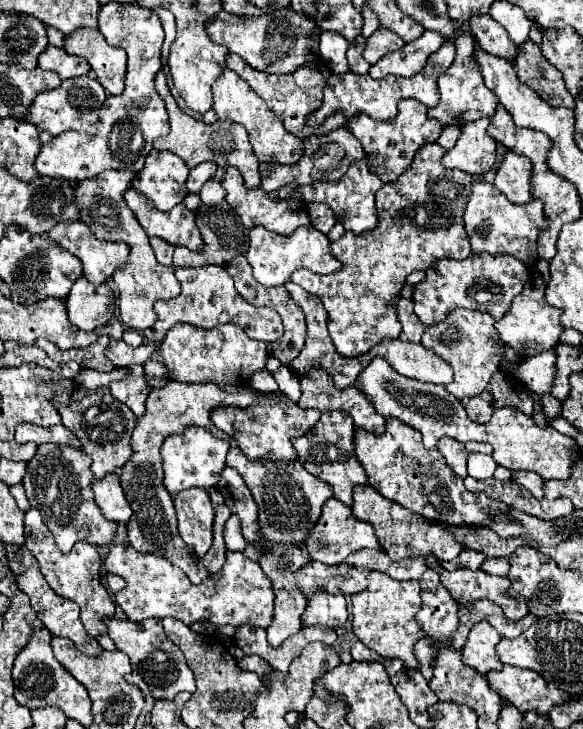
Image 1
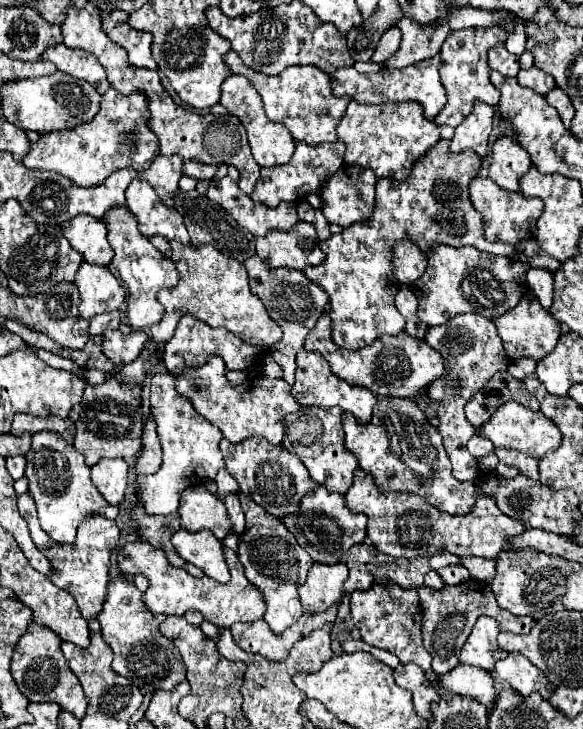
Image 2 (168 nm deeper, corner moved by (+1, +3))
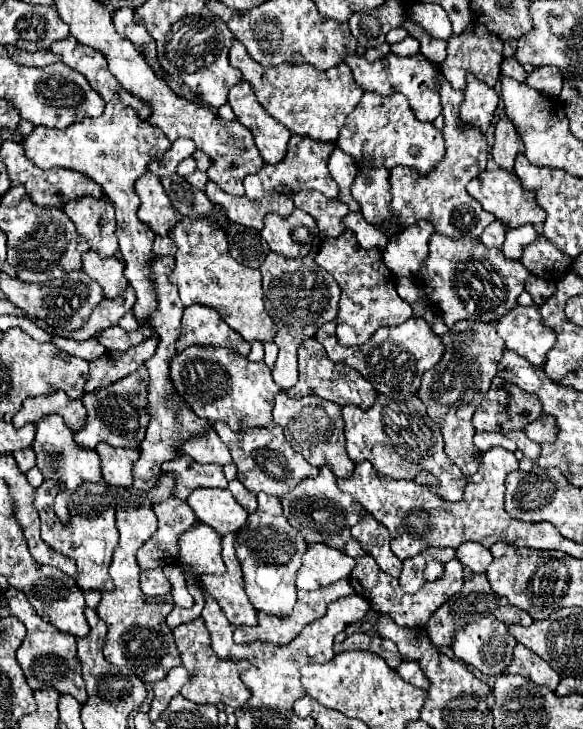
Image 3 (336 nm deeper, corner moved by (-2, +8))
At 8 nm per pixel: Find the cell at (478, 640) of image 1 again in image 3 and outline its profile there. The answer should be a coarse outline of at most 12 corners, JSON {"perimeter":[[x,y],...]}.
{"perimeter":[[493,616],[453,634],[459,660],[487,676],[507,670],[517,640]]}

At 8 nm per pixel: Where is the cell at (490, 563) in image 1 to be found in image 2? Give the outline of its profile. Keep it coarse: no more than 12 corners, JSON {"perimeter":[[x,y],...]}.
{"perimeter":[[462,557],[472,579],[490,583],[496,559]]}

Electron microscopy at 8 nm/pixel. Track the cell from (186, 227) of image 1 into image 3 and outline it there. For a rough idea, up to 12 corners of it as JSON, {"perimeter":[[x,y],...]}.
{"perimeter":[[147,172],[135,182],[139,220],[167,236],[181,220],[159,178]]}

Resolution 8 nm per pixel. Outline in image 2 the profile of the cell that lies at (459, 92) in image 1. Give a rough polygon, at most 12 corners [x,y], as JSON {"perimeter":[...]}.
{"perimeter":[[498,27],[450,31],[440,57],[448,103],[438,125],[458,127],[474,101],[498,105],[488,49]]}

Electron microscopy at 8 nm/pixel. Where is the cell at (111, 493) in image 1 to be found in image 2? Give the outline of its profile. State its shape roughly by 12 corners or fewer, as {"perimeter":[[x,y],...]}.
{"perimeter":[[100,459],[92,483],[110,505],[124,501],[128,465]]}

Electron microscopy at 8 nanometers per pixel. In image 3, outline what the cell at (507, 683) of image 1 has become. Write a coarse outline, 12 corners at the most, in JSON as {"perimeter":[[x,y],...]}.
{"perimeter":[[515,646],[507,672],[555,690],[561,676],[543,658]]}

